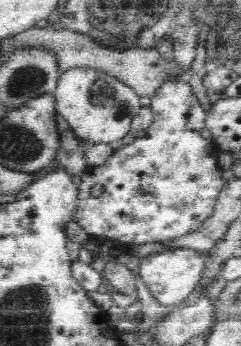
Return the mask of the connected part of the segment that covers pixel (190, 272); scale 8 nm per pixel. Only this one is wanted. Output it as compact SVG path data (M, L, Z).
M178 248L160 251L160 253L151 253L139 259L138 276L142 277L142 281L146 283L149 293L160 304L173 306L192 293L198 281L204 258L204 252L190 248Z

